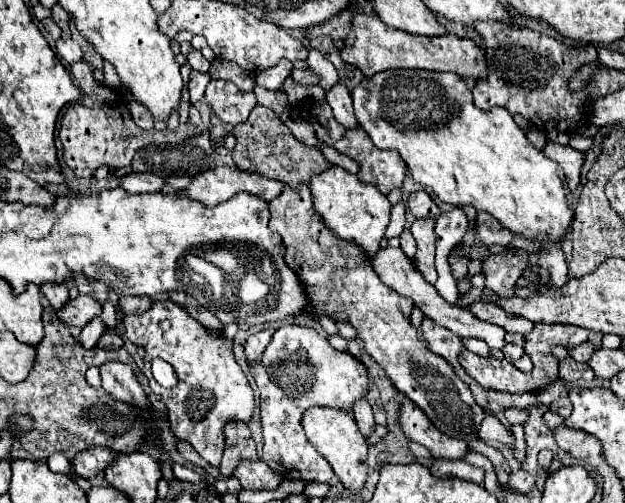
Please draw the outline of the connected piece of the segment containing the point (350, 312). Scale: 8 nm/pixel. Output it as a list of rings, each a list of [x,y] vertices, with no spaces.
[[[285,185],[285,191],[273,199],[269,203],[269,211],[271,211],[271,221],[269,227],[273,231],[277,231],[283,239],[285,245],[285,263],[295,269],[297,277],[301,279],[301,285],[307,293],[307,297],[313,301],[311,307],[315,309],[315,319],[319,315],[327,315],[331,317],[335,323],[339,321],[349,321],[355,331],[357,337],[365,343],[367,353],[385,369],[387,377],[393,379],[395,387],[405,393],[419,409],[425,411],[425,415],[431,419],[431,423],[445,435],[455,437],[455,439],[463,439],[463,441],[471,441],[477,437],[477,425],[483,421],[483,409],[475,403],[469,385],[465,385],[453,371],[451,365],[447,365],[447,361],[443,361],[443,357],[431,353],[425,343],[417,337],[415,327],[409,321],[409,315],[413,311],[413,301],[407,297],[401,297],[399,293],[395,293],[391,287],[387,287],[383,281],[379,281],[377,273],[373,271],[373,267],[363,261],[361,251],[347,241],[339,241],[339,237],[335,239],[335,235],[323,225],[321,217],[313,211],[313,199],[311,199],[311,191],[307,185],[297,187],[295,191]]]

